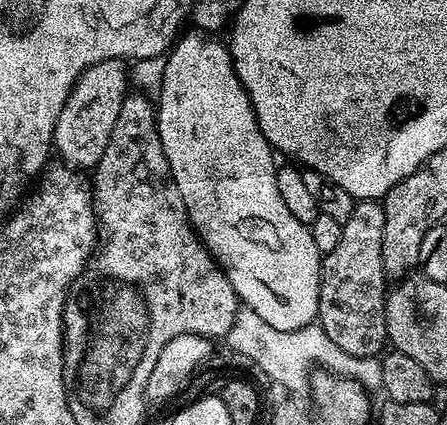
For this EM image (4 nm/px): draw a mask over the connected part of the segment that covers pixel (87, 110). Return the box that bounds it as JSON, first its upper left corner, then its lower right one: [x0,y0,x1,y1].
[54,58,128,172]

